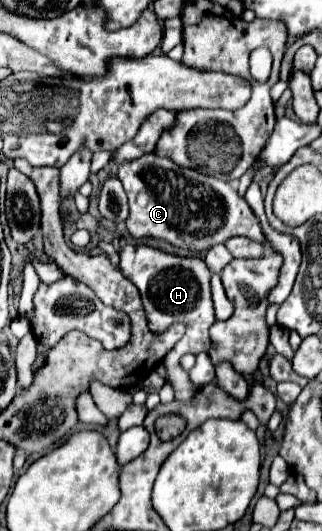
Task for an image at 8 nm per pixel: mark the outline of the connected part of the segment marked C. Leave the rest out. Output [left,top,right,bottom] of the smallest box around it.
[117,152,267,252]

